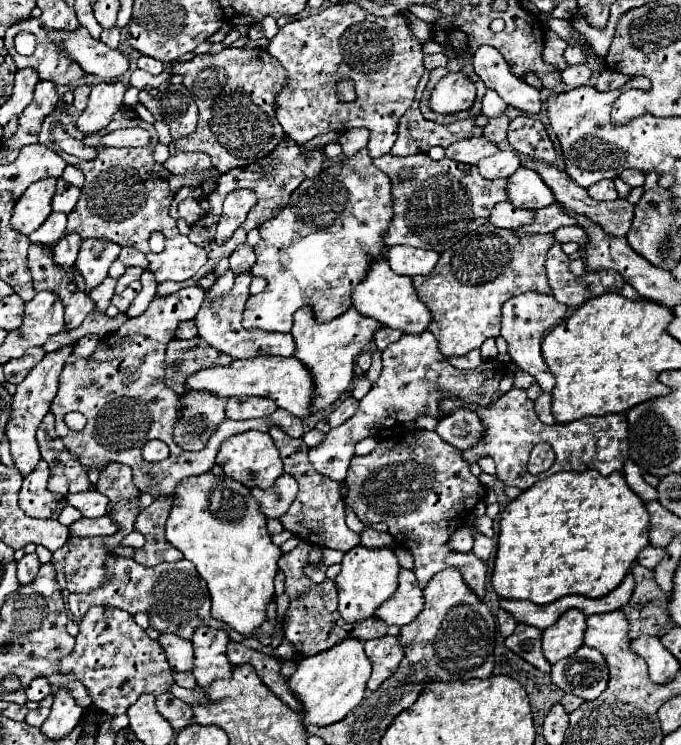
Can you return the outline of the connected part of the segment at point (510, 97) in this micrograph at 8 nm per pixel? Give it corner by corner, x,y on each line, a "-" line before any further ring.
481,46
473,56
473,66
477,76
485,82
485,86
495,90
509,106
527,114
541,112
543,102
539,98
539,90
525,84
523,80
517,80
509,72
503,56
495,48

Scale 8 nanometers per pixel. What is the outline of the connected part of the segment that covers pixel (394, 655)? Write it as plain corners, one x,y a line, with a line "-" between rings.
383,636
377,640
365,642
365,654
369,656
373,664
373,674
367,682
369,690
377,690
383,680
387,680
397,664
403,660
403,648
397,640
397,636

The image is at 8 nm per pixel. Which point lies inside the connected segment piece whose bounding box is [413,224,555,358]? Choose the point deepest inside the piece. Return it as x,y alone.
465,292

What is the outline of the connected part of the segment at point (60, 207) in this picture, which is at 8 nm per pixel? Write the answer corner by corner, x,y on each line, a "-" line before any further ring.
63,178
57,180
57,190
55,190
55,196
53,196
53,210
57,212
71,212
79,200
79,194
81,190
69,182
65,182

